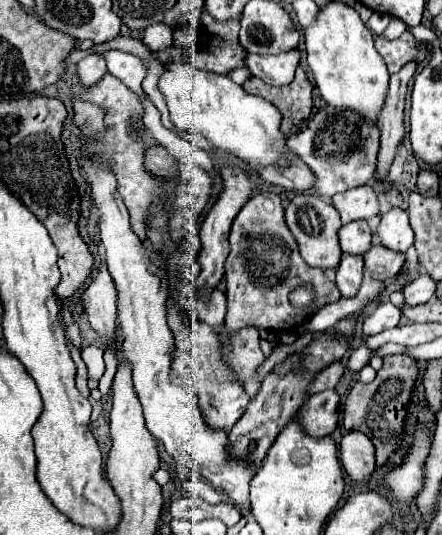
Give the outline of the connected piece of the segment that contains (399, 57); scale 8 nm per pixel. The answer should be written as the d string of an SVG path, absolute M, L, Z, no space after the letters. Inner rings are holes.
M404 32L398 40L386 40L382 36L376 38L376 50L386 60L390 74L398 72L406 62L420 62L426 56L426 46L422 42L416 42L410 32ZM416 44L420 44L420 50L416 50Z

